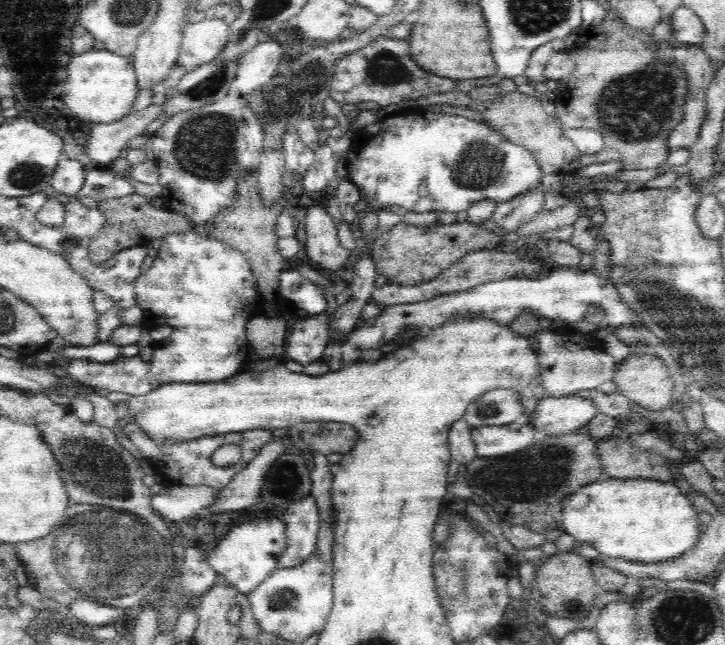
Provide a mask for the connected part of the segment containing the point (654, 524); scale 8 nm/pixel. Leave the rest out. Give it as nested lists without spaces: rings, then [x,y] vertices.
[[[601,478],[597,482],[592,482],[588,486],[584,486],[577,493],[566,498],[561,503],[562,517],[563,517],[563,531],[566,534],[570,534],[576,541],[577,544],[586,543],[599,552],[599,556],[608,557],[611,559],[622,559],[628,562],[635,562],[640,564],[656,564],[663,563],[669,560],[674,560],[682,556],[684,553],[690,552],[694,549],[694,546],[698,545],[699,539],[701,538],[701,524],[698,519],[699,512],[690,502],[689,498],[684,496],[682,492],[677,488],[674,483],[662,483],[659,481],[652,481],[649,479],[603,479]]]

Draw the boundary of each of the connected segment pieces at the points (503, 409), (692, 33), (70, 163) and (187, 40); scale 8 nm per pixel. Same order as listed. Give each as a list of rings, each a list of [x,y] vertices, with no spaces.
[[[491,390],[470,404],[463,419],[472,427],[507,426],[522,417],[520,397],[512,390]]]
[[[680,6],[674,13],[670,14],[671,28],[673,31],[672,40],[681,45],[681,49],[696,42],[702,42],[705,31],[700,18],[686,8]]]
[[[66,158],[61,160],[50,178],[50,193],[66,194],[71,198],[80,195],[80,190],[85,181],[86,168],[78,159]]]
[[[208,16],[202,22],[191,23],[177,56],[176,64],[183,74],[213,62],[230,42],[230,25],[224,20]]]

